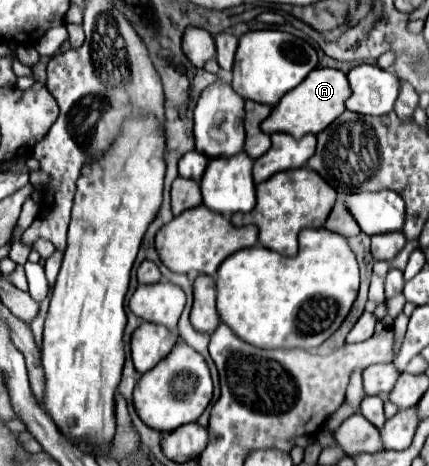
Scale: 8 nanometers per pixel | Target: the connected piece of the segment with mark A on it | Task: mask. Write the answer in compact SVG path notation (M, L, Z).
M315 68L311 74L291 92L287 92L281 102L271 110L269 118L261 124L261 130L265 134L285 132L293 138L301 138L305 134L319 134L325 130L337 116L345 112L345 100L349 98L351 90L347 84L347 76L343 70L335 68Z

